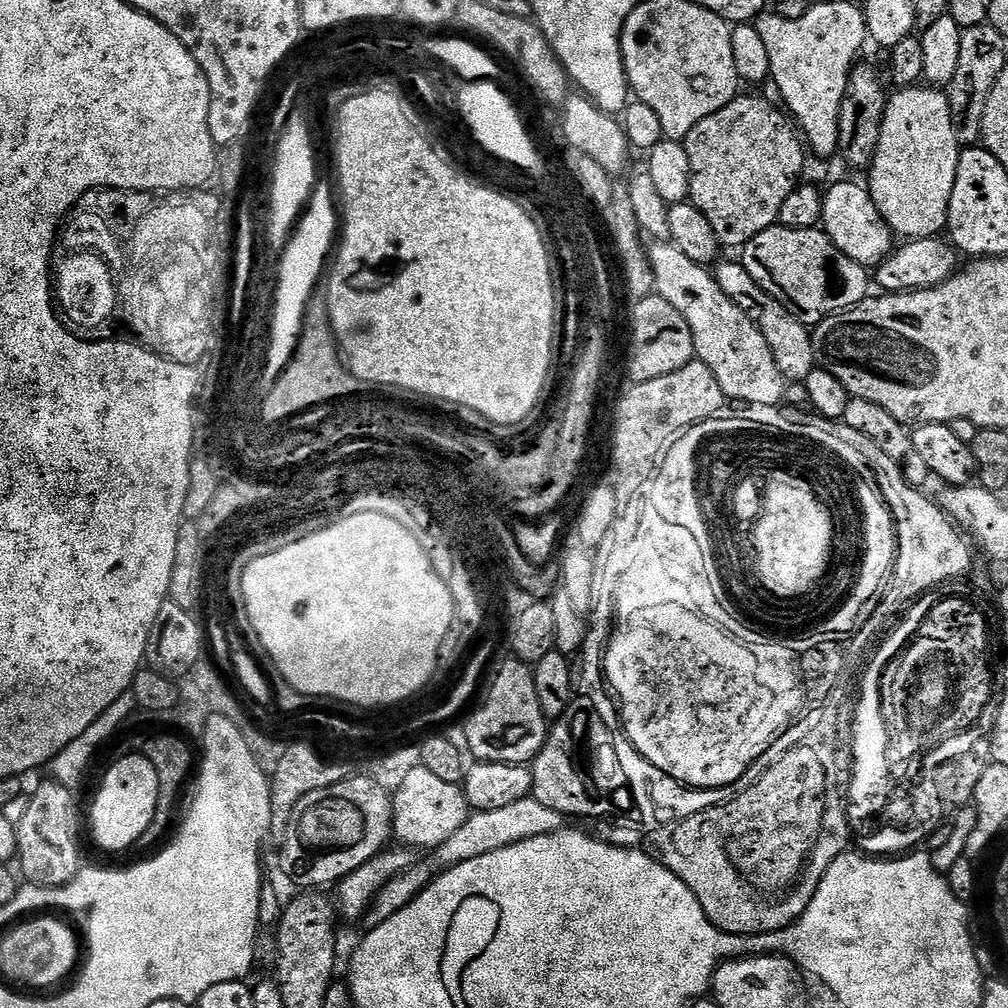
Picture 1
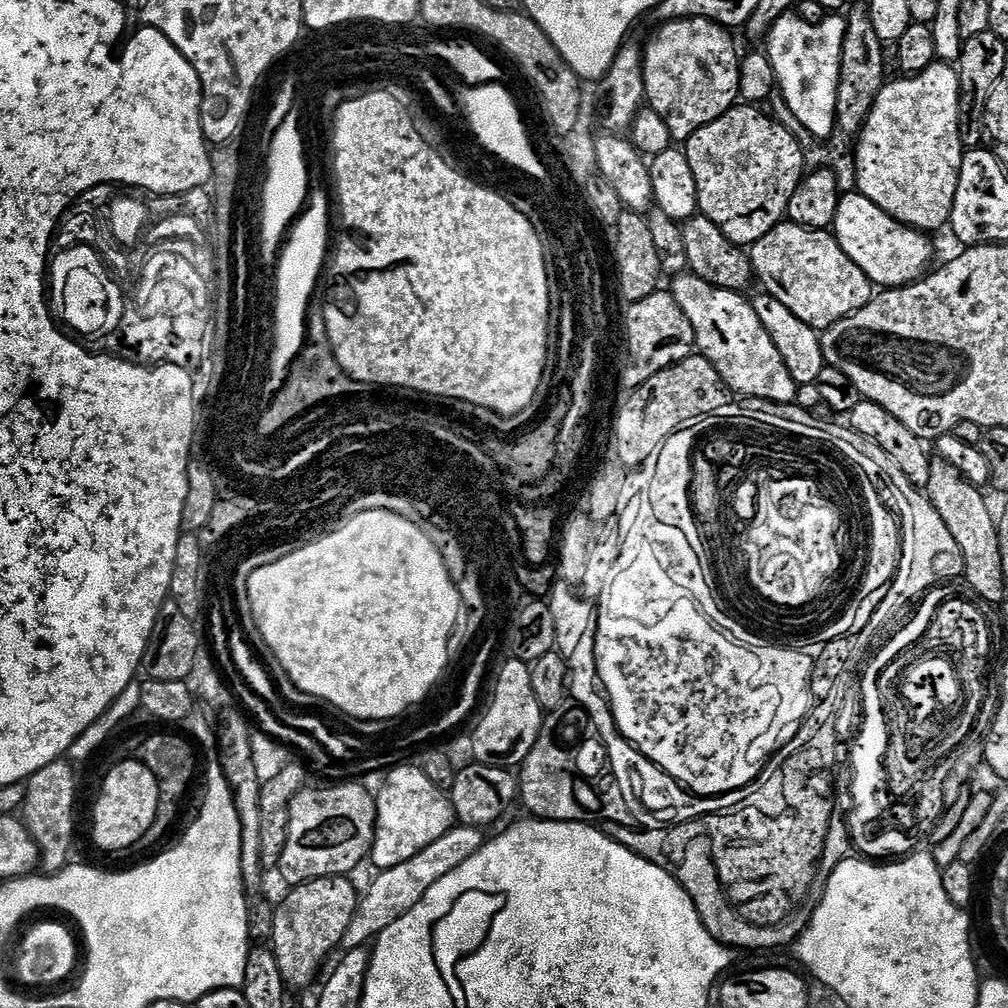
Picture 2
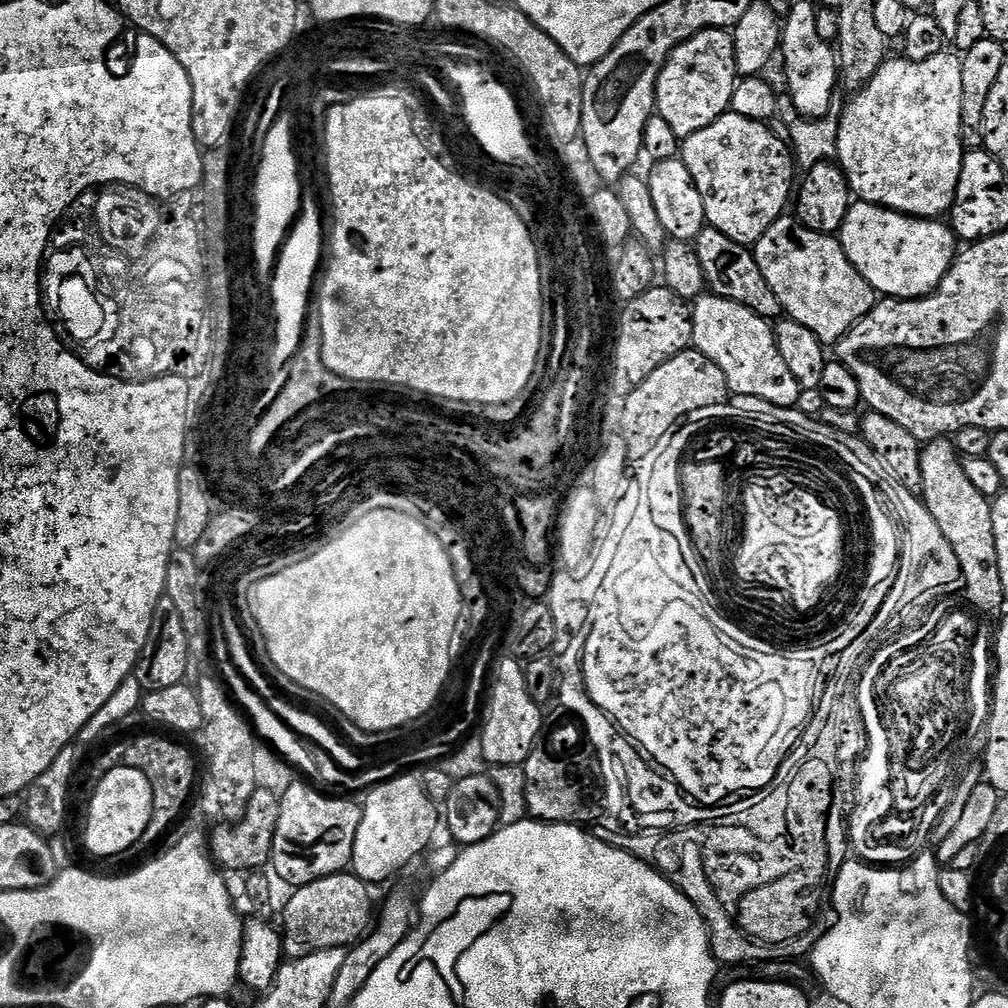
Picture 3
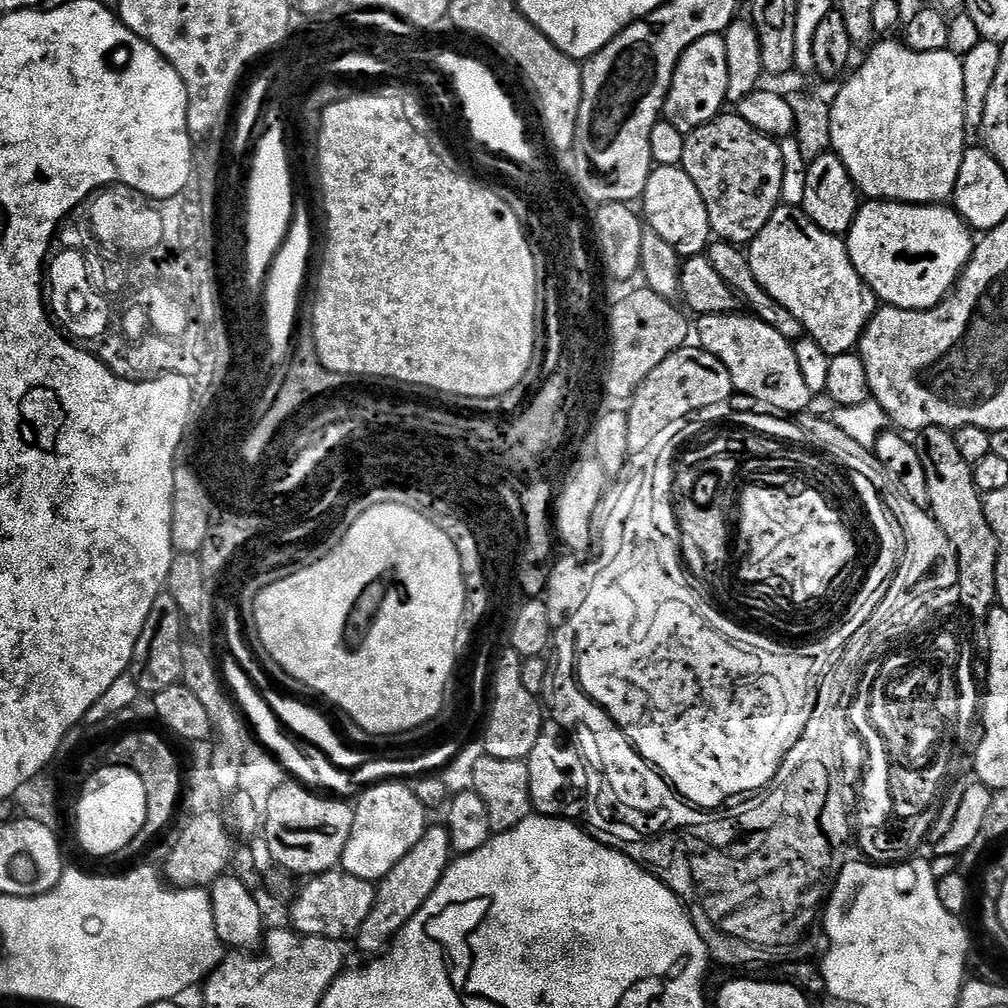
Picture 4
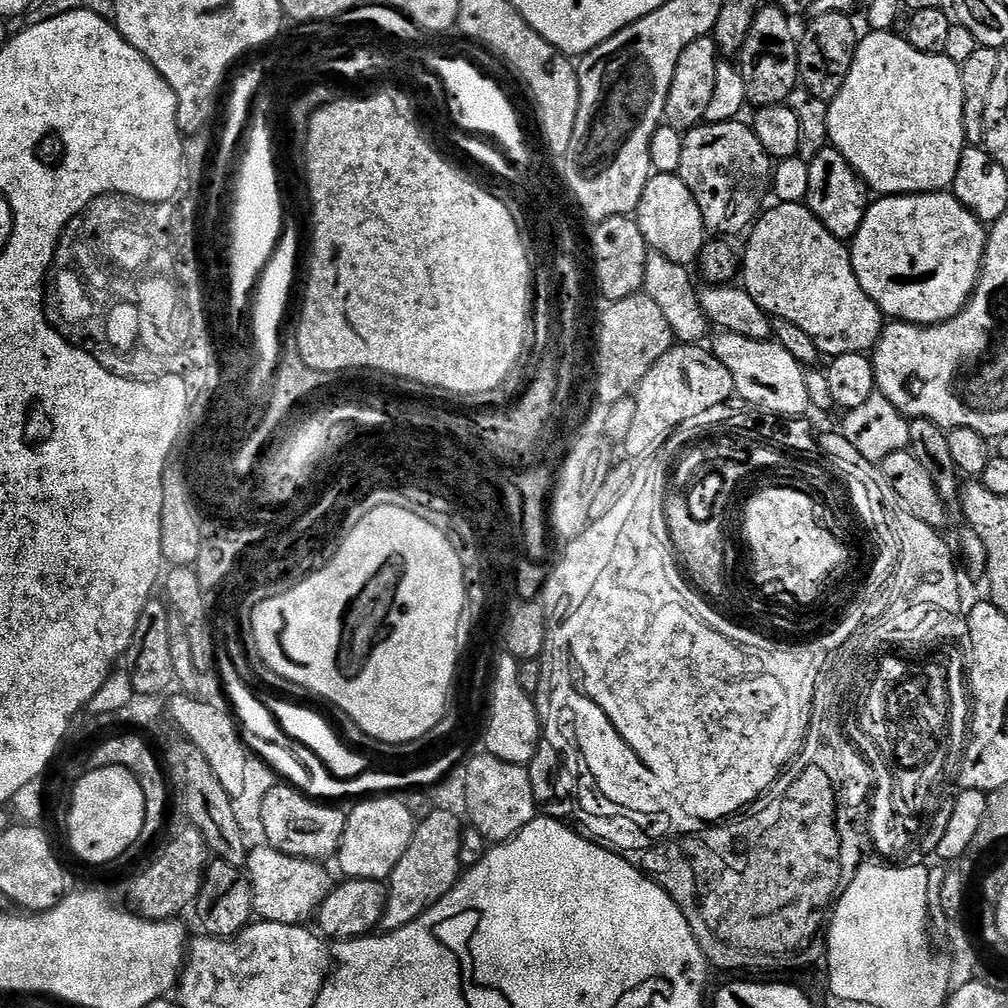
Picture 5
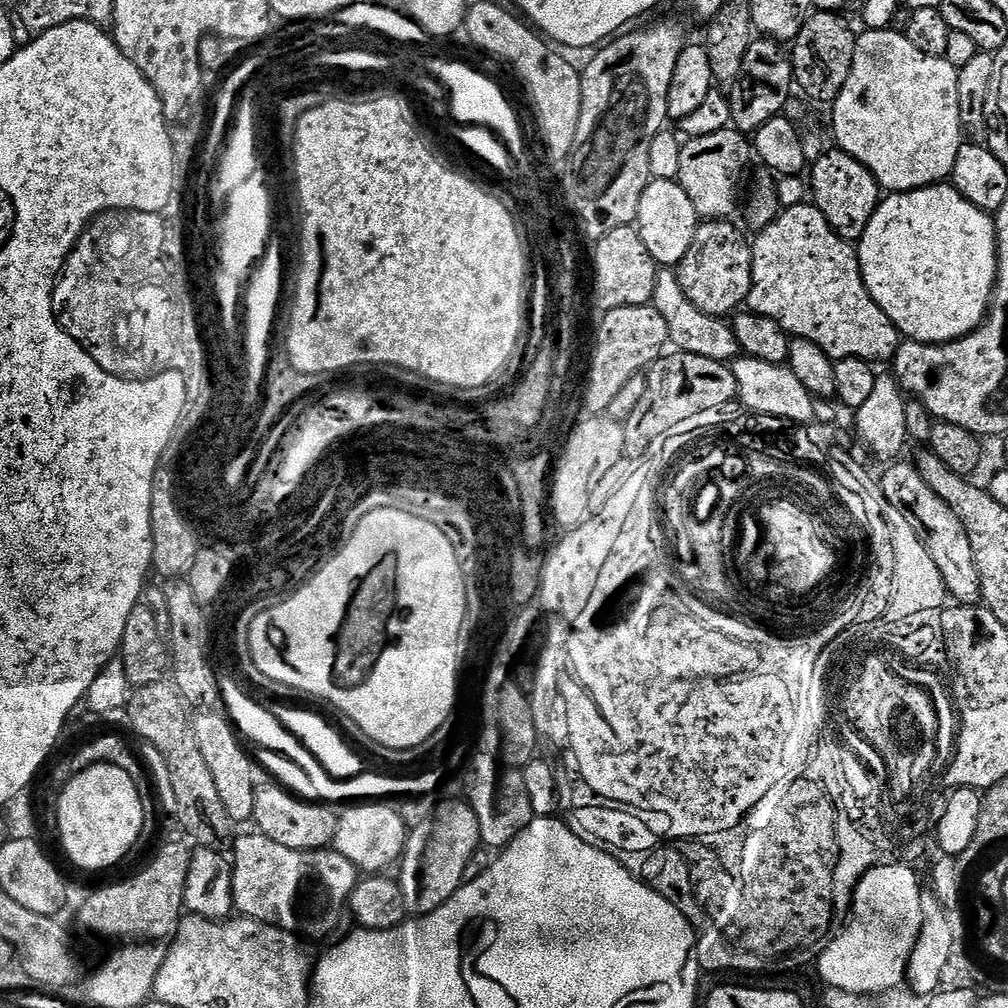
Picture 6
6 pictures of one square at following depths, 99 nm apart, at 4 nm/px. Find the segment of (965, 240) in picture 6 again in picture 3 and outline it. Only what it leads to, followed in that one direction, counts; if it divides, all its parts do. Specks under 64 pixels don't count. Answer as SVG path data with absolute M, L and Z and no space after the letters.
M853 203L838 239L850 262L877 294L893 300L931 296L958 255L958 237L936 218L905 216L879 204Z

